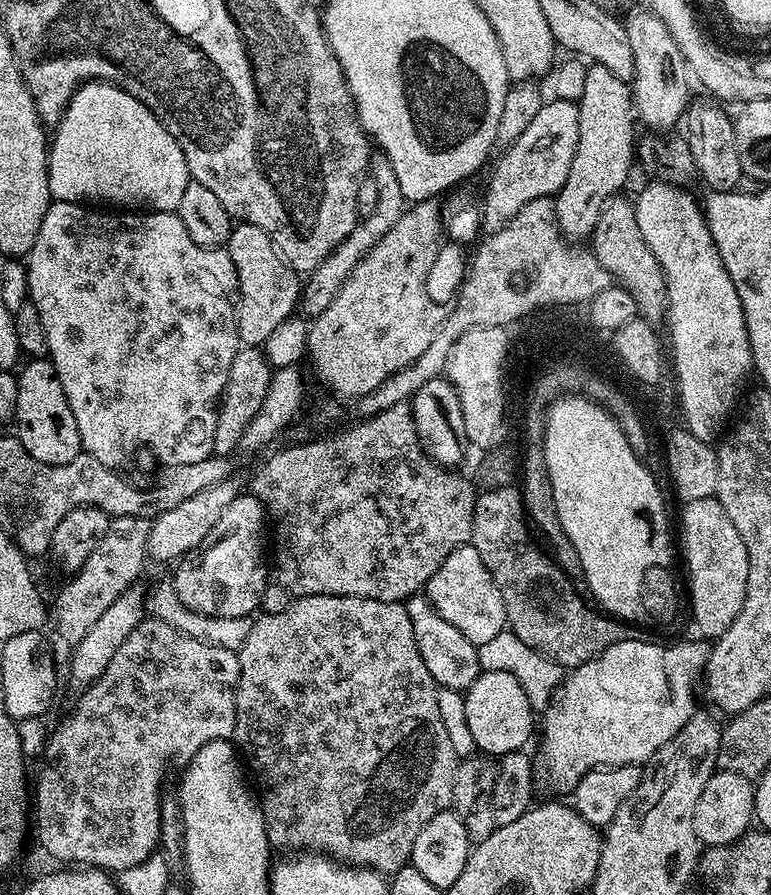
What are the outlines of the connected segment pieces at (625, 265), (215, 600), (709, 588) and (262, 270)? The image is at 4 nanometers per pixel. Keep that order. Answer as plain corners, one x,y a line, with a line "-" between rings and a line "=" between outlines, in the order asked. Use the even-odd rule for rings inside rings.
617,194
606,202
598,218
598,226
594,226
592,231
590,250
600,265
612,275
613,281
632,295
637,313
643,319
656,322
659,316
661,319
667,313
668,284
658,258
654,258
650,246
646,246
646,238
642,238
642,230
638,230
636,205
629,197
627,200
624,194
=
251,494
236,496
222,518
214,522
214,530
175,565
174,587
180,601
198,614
251,617
261,607
270,571
266,560
264,564
264,532
266,536
266,513
258,498
=
715,498
710,500
699,500
698,502
690,502
683,505
684,513
680,516
680,540
678,536
678,544
684,547
684,564
688,567
688,588
692,591
692,616
696,619
696,624
700,627
699,635
704,638
715,638
721,636
730,626
730,622
734,622
734,618
738,618
738,614
742,610
742,606
746,602
746,582
748,581
748,559
746,558
746,546
742,542
738,530
734,530
734,522
730,522
730,514
726,514
726,510
722,510
722,506
=
237,223
226,245
230,262
234,262
238,285
238,311
236,325
241,345
262,346
270,333
281,322
286,322
296,311
302,295
302,280
281,256
274,242
253,224

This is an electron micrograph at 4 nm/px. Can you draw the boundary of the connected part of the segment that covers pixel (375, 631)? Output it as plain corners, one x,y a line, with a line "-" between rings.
307,596
281,612
257,615
238,655
240,681
236,687
234,743
247,767
256,771
256,780
260,783
258,799
264,811
269,845
277,849
296,848
292,850
323,854
345,866
373,868
381,874
391,874
405,867
412,859
414,838
422,834
422,826
426,826
434,814
451,809
458,763
454,746
450,746
450,737
446,735
446,722
442,722
442,714
438,714
438,685
434,678
430,678
430,670
426,670
422,654
418,654
418,642
414,642
414,626
407,607
403,603
378,602
353,596

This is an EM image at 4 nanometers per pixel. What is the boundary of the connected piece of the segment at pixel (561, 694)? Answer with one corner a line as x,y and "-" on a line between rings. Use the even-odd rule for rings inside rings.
644,638
618,642
594,658
571,669
552,702
543,709
544,725
539,725
540,752
544,755
544,776
556,792
571,794
578,782
594,768
617,768
623,764
645,765
698,710
698,685
708,665
709,645
703,639
681,644
647,644

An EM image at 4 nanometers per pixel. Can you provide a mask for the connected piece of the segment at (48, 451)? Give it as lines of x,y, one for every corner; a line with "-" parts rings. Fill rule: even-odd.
32,358
27,363
24,369
19,369
16,376
17,406
14,415
14,435
22,442
22,446
26,446
30,458
38,458
38,462
46,462
50,466
74,462
74,458
81,455
82,449
78,422
74,422
74,410
70,410
70,402
66,402
66,390
62,390
62,382
58,382
58,374
51,360

